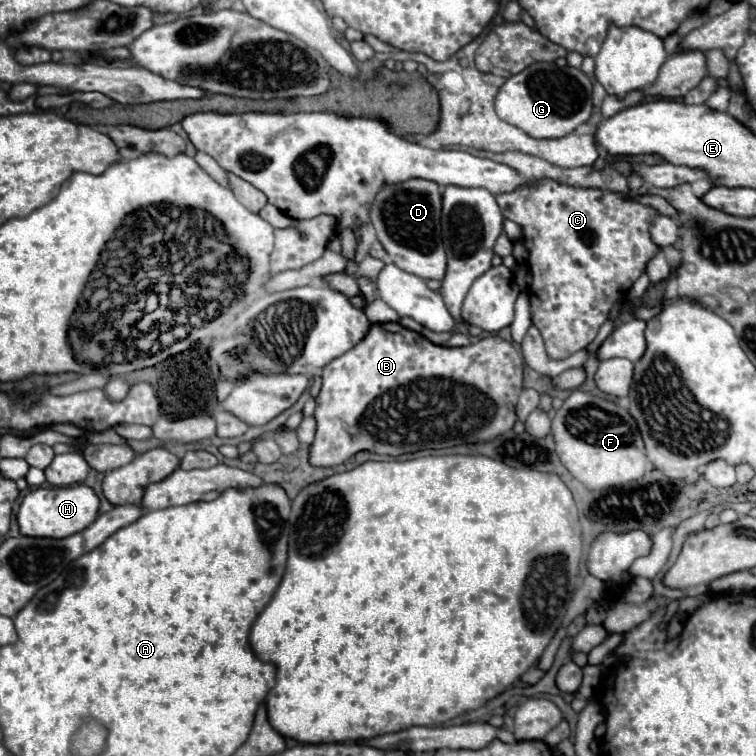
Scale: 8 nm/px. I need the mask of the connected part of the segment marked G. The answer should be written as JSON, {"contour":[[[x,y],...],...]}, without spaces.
{"contour":[[[536,63],[528,69],[508,77],[496,95],[496,113],[500,119],[522,129],[536,139],[558,139],[572,133],[580,123],[586,123],[592,111],[592,83],[586,73],[574,67],[558,67],[556,63]]]}

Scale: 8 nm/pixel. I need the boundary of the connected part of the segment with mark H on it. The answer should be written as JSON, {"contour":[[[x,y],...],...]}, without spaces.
{"contour":[[[78,483],[70,487],[40,487],[30,491],[18,511],[18,525],[20,533],[28,537],[52,537],[52,539],[62,539],[68,535],[74,535],[82,529],[86,529],[96,517],[100,509],[100,499],[94,493],[92,487]]]}

